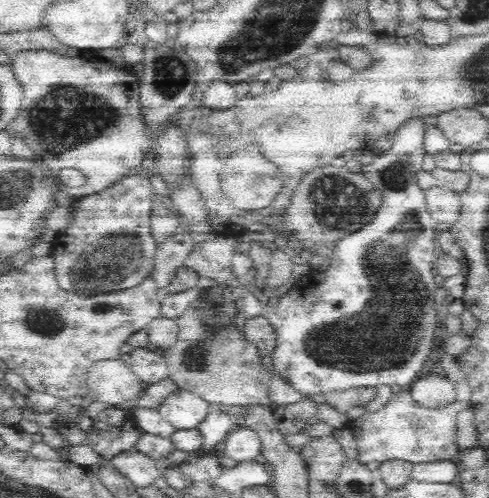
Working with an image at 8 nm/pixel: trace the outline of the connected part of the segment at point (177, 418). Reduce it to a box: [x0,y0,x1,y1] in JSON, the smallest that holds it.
[158,388,210,430]

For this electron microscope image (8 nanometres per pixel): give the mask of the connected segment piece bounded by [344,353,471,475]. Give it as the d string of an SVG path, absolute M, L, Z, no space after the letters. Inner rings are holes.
M446 353L440 356L440 360L444 370L442 374L446 374L446 378L454 383L455 400L451 403L443 407L425 407L412 400L410 388L402 388L401 391L393 393L394 396L390 397L384 408L344 421L356 441L357 459L366 465L373 475L380 463L388 459L396 458L416 464L452 460L458 455L455 420L461 410L470 408L471 388L459 357Z

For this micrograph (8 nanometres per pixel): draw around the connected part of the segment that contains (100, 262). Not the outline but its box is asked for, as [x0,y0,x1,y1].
[52,155,158,296]

